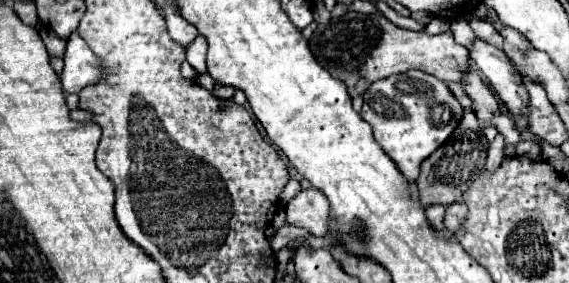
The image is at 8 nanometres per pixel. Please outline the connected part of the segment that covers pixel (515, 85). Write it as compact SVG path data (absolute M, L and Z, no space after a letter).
M476 37L472 41L470 59L486 75L490 87L506 103L510 113L526 115L526 89L522 87L520 73L514 73L514 65L506 53Z

